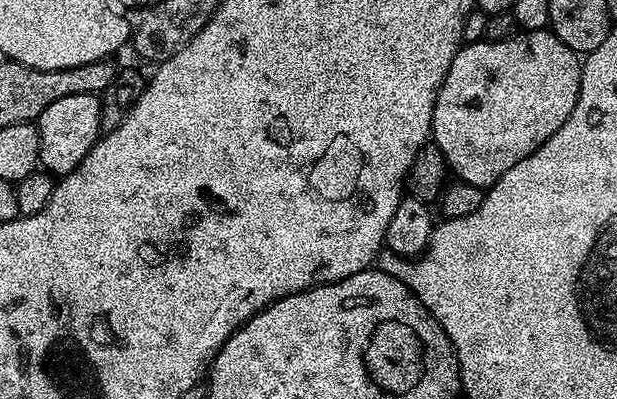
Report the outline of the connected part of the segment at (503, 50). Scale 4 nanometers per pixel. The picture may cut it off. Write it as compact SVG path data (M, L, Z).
M551 30L524 32L506 42L482 39L477 44L464 44L436 95L432 115L431 143L442 150L449 169L461 181L481 190L496 184L522 158L534 154L570 118L580 93L581 57Z

